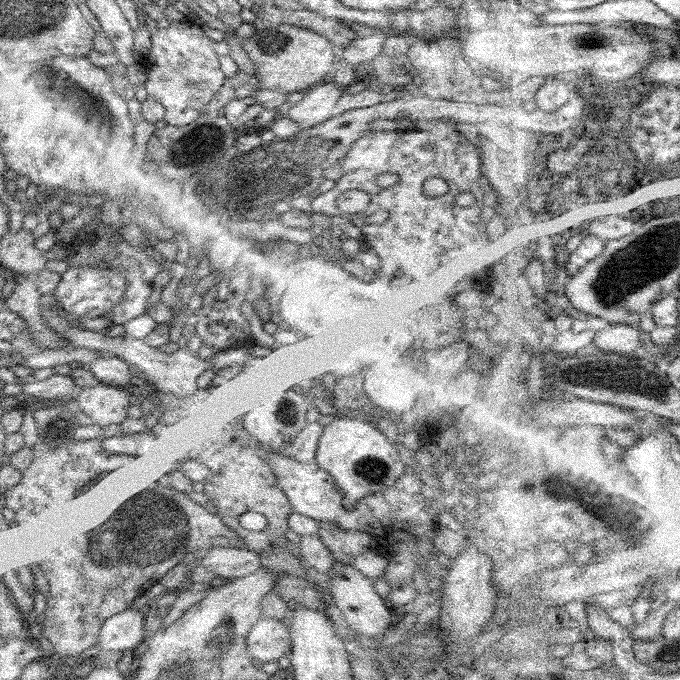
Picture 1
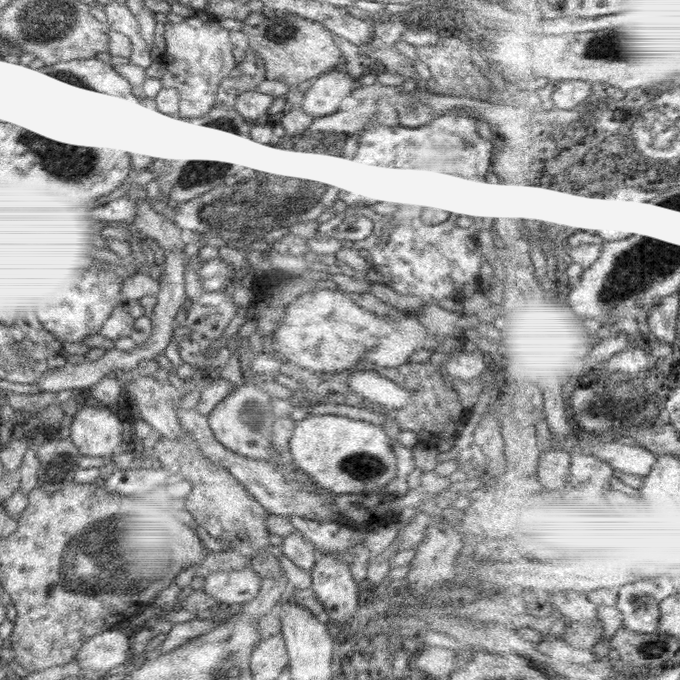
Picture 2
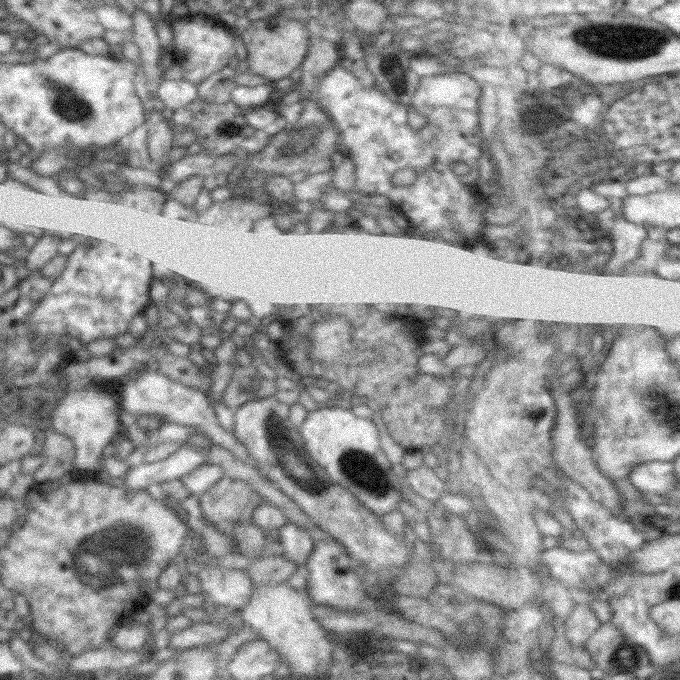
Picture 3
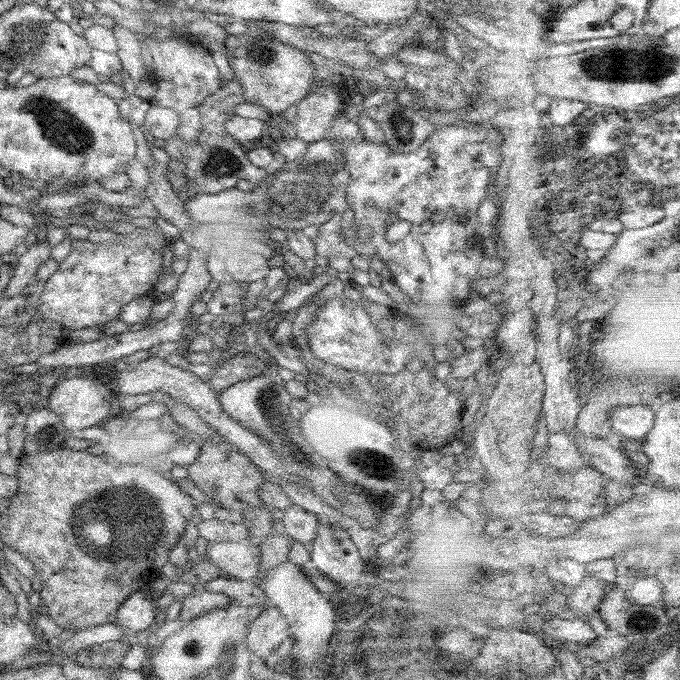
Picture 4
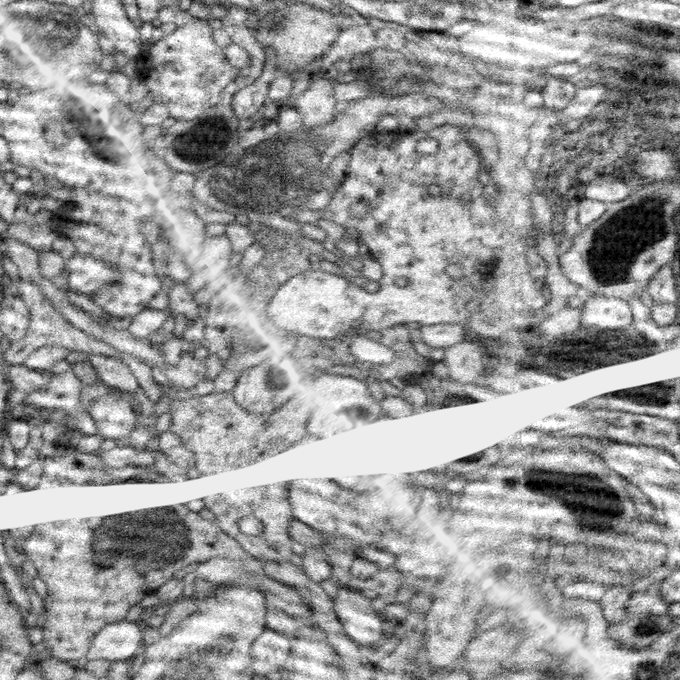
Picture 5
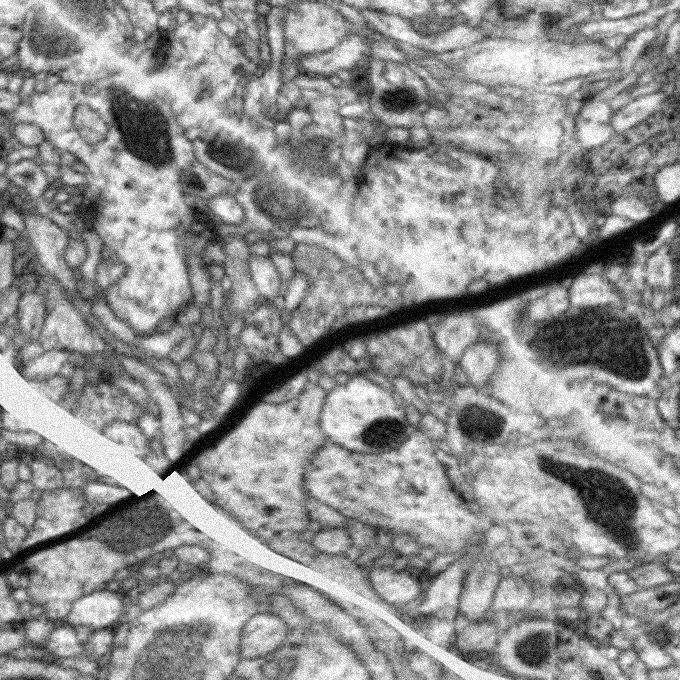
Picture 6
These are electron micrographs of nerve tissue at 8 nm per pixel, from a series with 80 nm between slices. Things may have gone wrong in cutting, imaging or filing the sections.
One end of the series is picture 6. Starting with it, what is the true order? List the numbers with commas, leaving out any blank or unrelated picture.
6, 5, 1, 2, 4, 3

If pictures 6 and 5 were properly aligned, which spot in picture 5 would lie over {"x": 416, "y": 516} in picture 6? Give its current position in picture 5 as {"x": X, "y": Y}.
{"x": 393, "y": 559}

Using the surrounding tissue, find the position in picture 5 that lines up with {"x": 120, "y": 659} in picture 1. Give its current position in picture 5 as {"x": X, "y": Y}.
{"x": 118, "y": 666}

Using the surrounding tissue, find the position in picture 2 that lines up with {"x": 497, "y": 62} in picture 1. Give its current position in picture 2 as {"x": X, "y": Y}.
{"x": 513, "y": 65}

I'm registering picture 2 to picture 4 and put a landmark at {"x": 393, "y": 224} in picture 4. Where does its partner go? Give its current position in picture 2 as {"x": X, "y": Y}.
{"x": 386, "y": 220}

